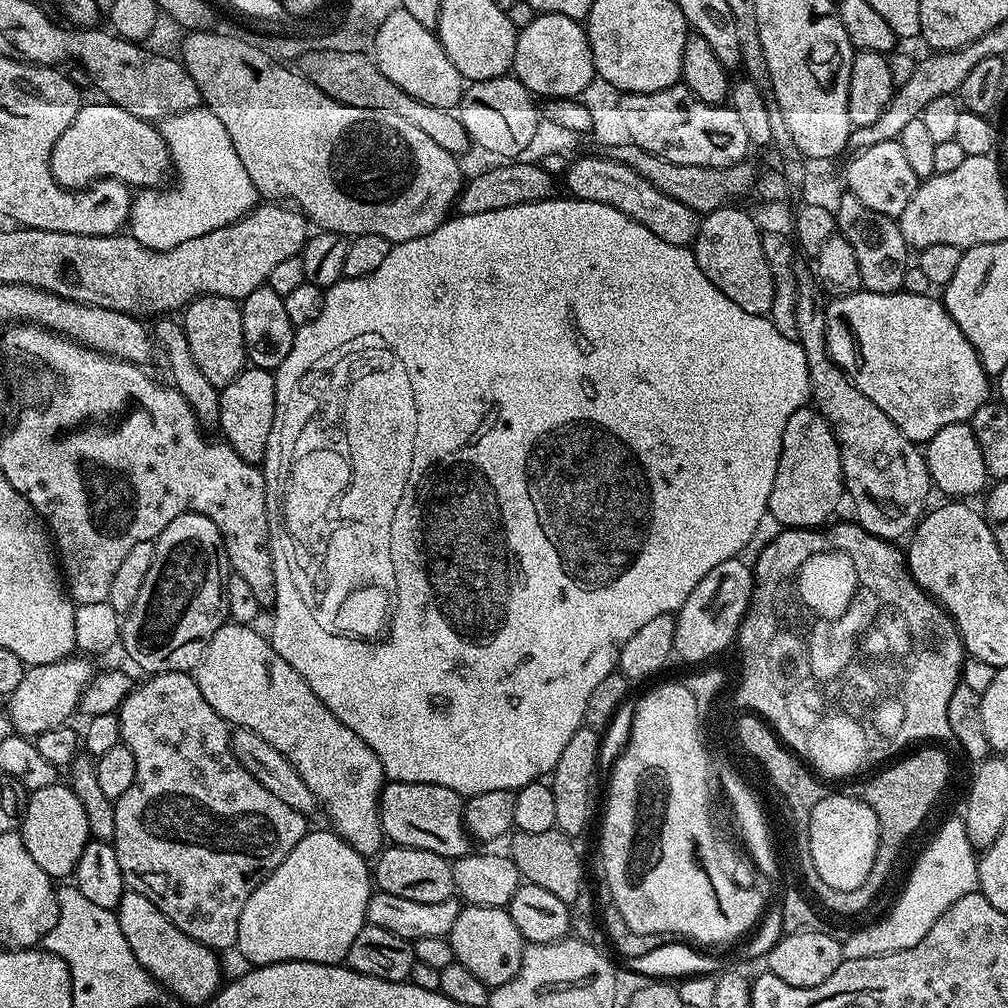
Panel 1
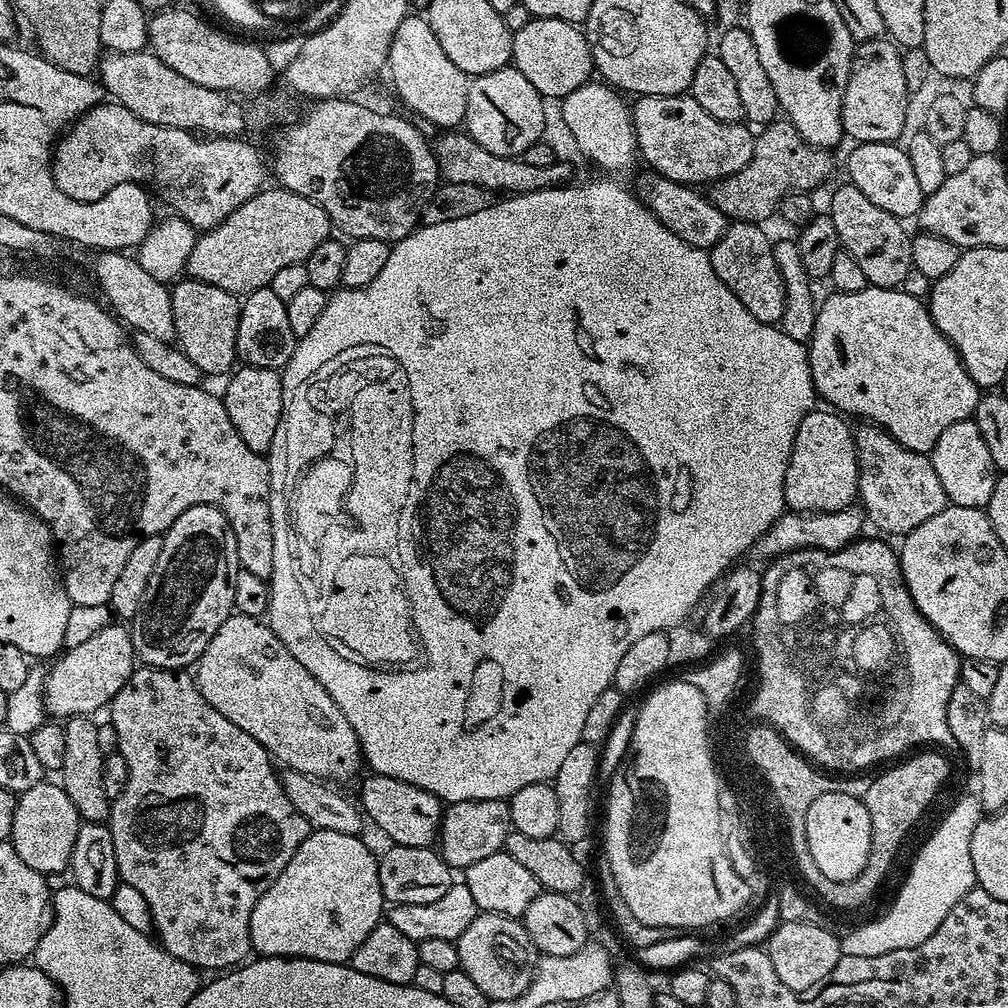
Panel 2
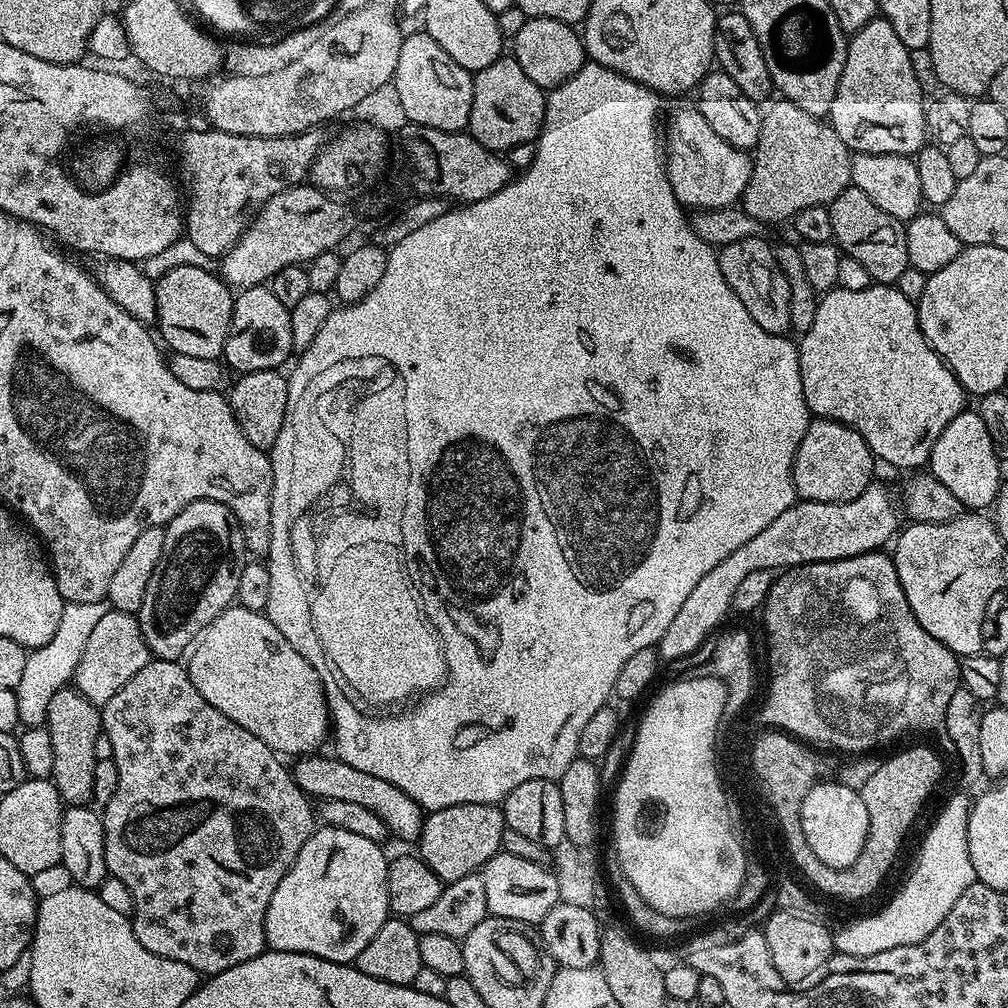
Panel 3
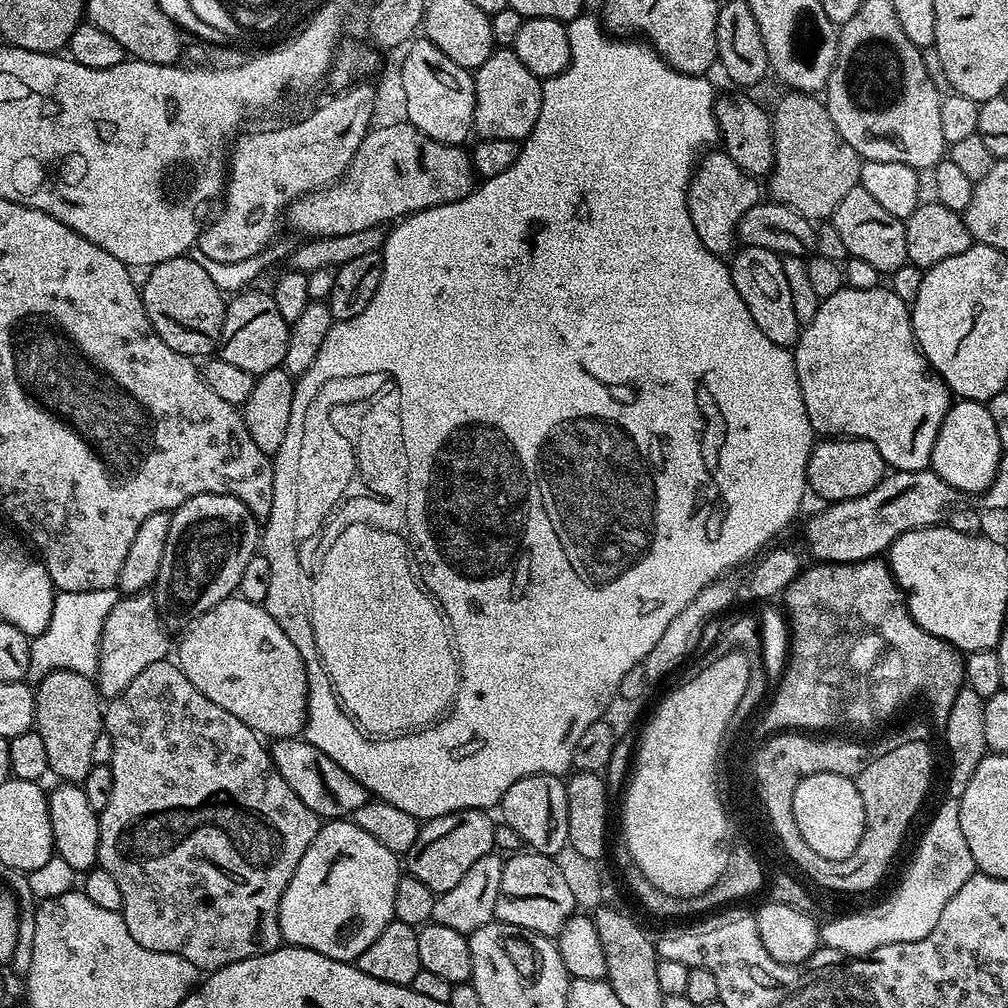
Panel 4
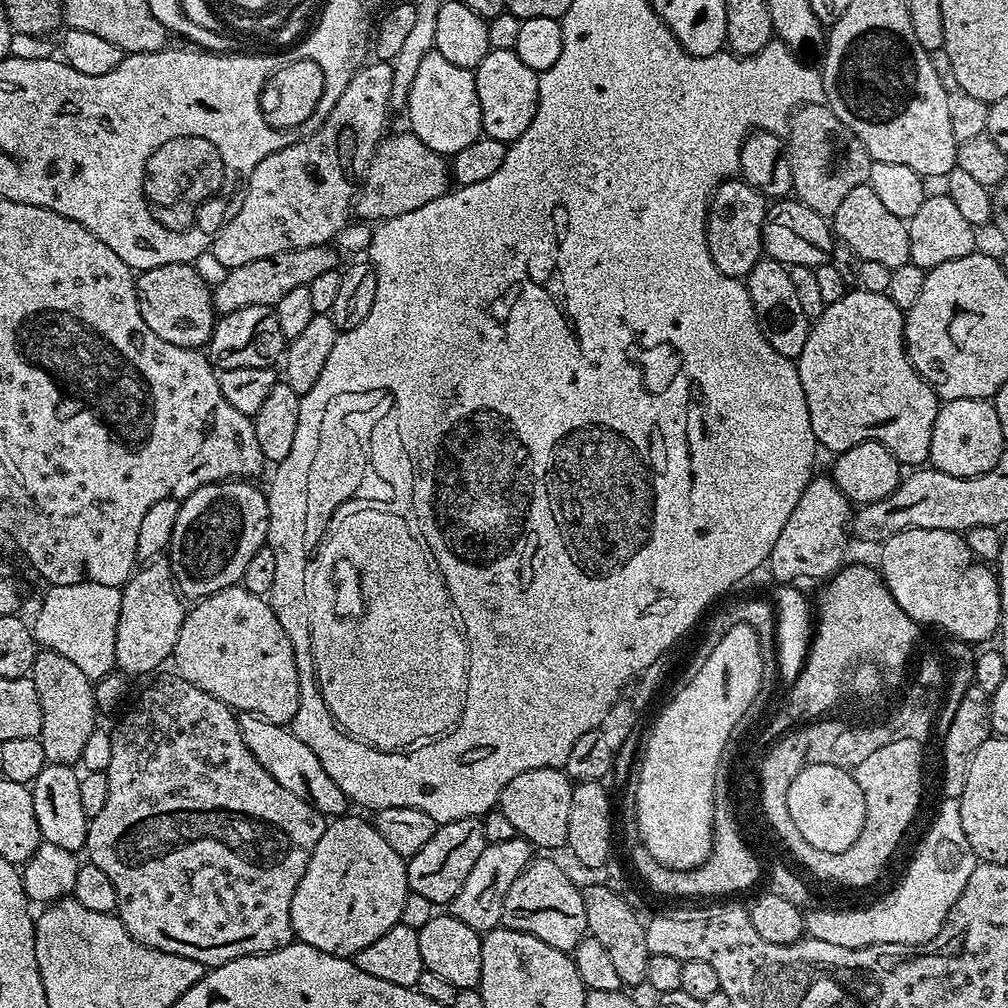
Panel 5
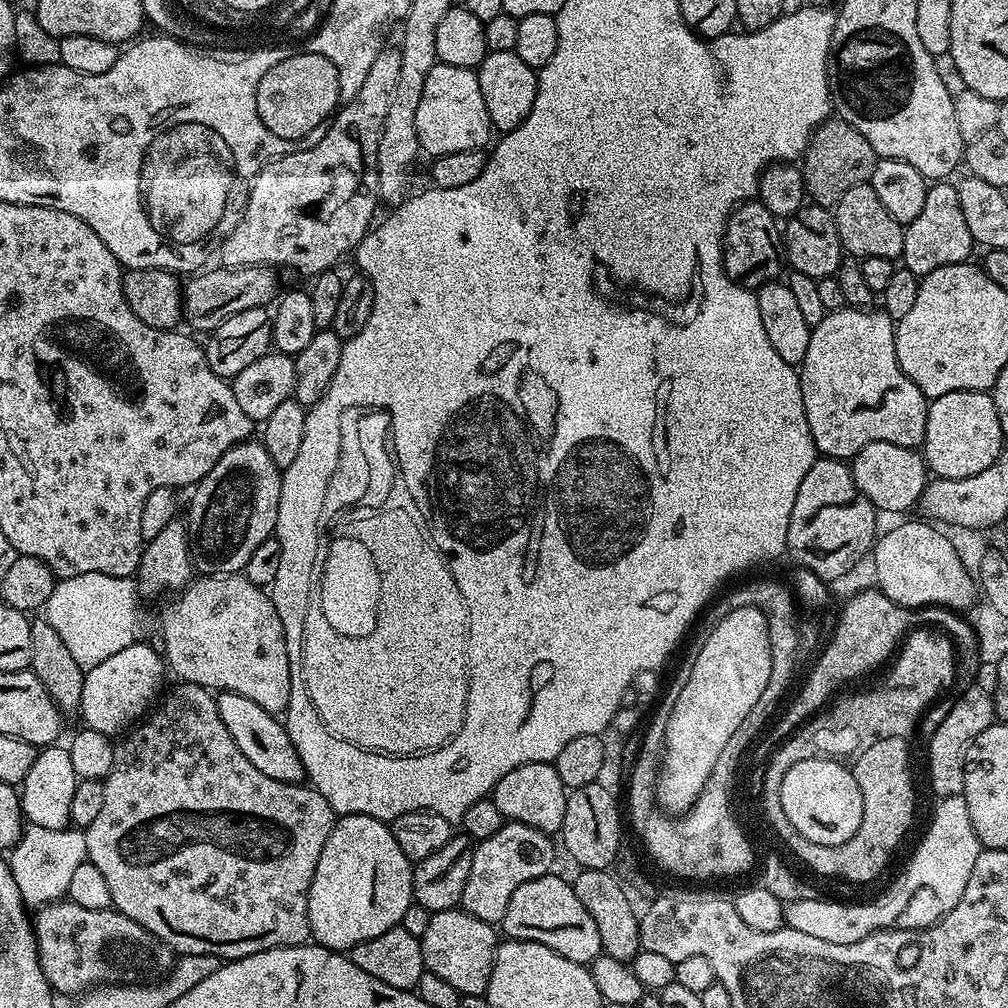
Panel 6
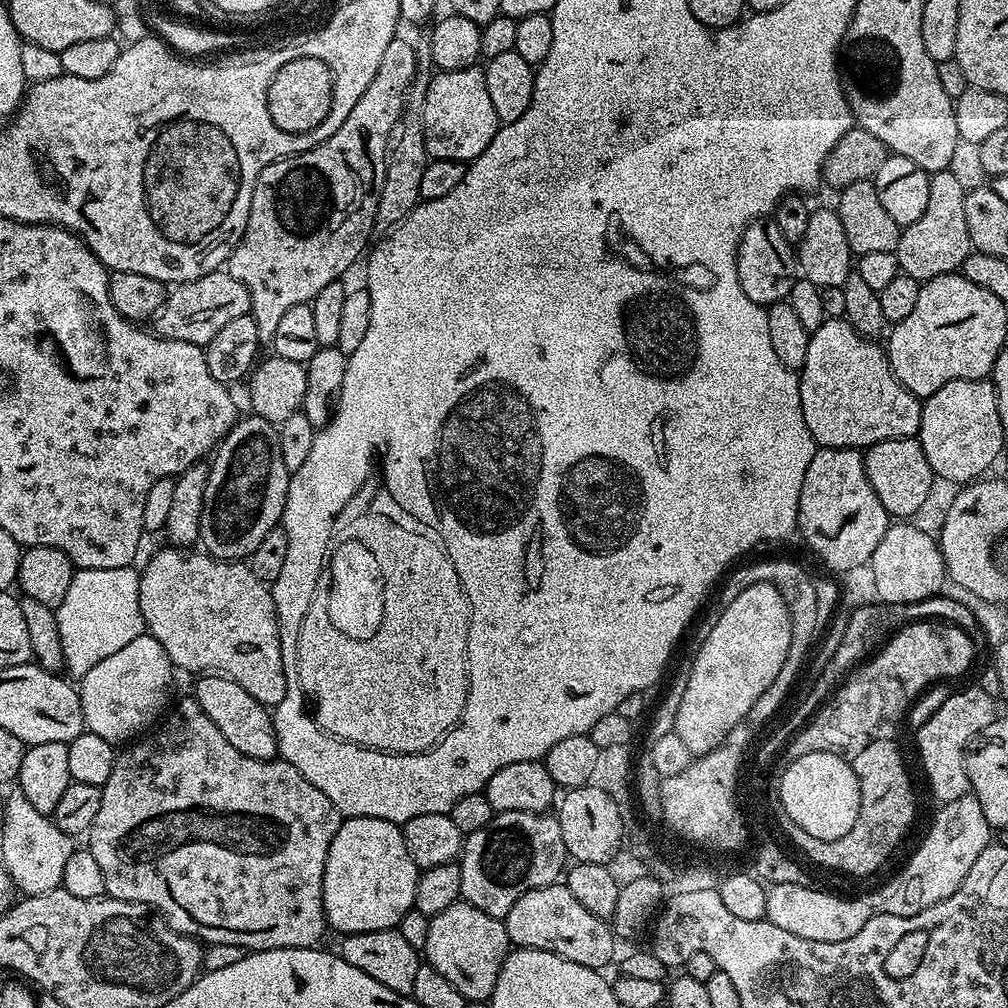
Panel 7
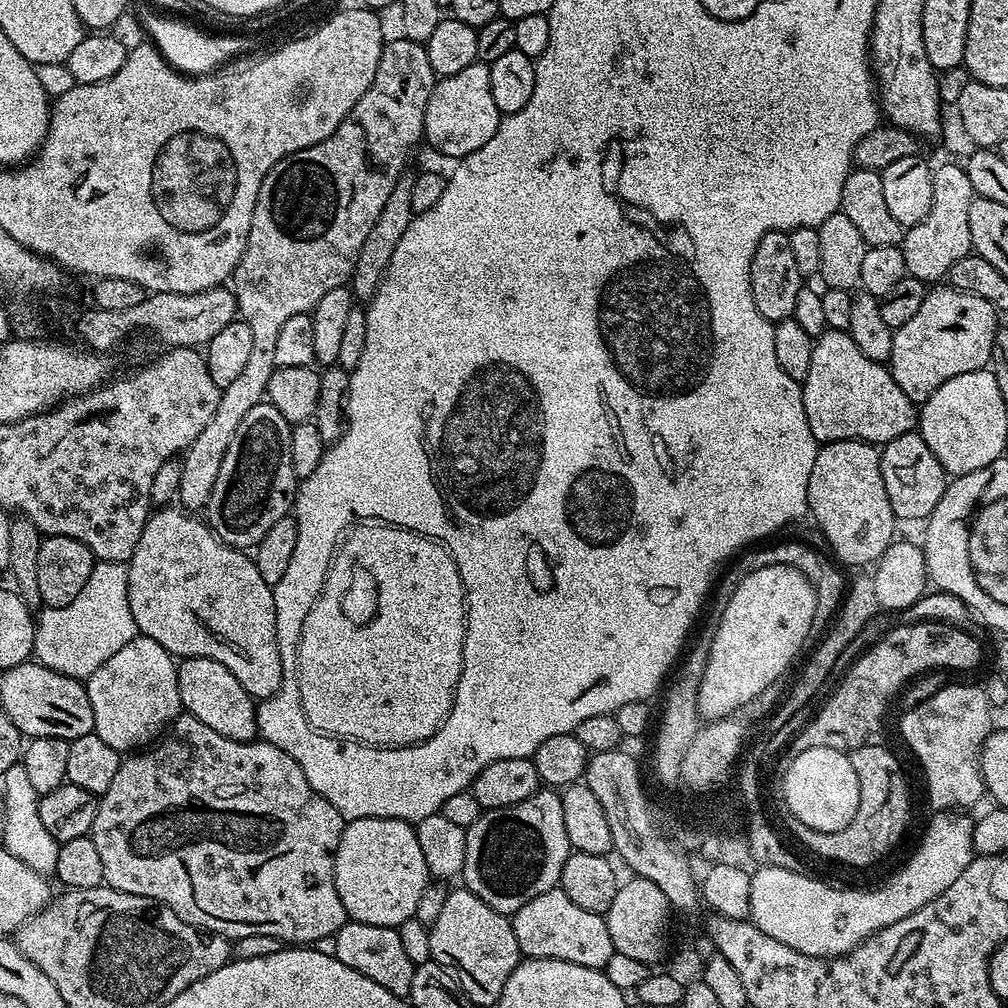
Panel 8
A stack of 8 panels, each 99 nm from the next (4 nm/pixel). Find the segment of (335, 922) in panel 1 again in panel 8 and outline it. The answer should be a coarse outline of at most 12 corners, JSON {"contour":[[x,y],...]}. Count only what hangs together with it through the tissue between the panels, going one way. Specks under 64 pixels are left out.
{"contour":[[345,823],[334,886],[351,919],[397,929],[429,883],[415,827]]}

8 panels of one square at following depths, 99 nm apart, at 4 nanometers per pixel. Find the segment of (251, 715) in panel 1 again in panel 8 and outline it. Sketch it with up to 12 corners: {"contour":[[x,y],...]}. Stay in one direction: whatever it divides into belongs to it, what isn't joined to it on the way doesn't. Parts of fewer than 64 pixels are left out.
{"contour":[[179,506],[127,561],[137,633],[222,662],[284,677],[272,585]]}

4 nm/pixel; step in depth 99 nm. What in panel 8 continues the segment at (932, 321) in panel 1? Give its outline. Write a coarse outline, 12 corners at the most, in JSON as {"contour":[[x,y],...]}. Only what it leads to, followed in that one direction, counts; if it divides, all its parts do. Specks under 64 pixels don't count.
{"contour":[[847,331],[815,337],[802,387],[820,444],[883,446],[917,405]]}

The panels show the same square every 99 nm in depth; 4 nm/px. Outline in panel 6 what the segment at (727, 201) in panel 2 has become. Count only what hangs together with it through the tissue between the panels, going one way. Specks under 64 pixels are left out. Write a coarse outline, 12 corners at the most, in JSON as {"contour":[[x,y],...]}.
{"contour":[[846,121],[816,128],[802,157],[807,195],[834,206],[871,181],[874,146]]}

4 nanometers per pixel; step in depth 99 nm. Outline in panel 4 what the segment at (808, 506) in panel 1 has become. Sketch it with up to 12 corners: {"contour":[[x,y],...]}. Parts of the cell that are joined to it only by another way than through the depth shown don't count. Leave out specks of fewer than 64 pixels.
{"contour":[[824,438],[808,486],[824,502],[858,498],[886,465],[869,440]]}

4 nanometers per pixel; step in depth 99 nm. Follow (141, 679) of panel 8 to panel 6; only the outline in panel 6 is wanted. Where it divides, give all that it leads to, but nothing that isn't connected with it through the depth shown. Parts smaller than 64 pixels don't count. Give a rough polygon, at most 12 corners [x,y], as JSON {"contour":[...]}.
{"contour":[[144,643],[85,671],[83,727],[116,738],[153,707],[166,661]]}

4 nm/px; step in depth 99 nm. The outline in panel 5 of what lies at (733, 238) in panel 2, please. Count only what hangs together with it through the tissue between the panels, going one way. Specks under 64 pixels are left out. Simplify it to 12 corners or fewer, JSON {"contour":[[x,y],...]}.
{"contour":[[762,258],[746,287],[766,342],[795,361],[810,322],[788,268]]}

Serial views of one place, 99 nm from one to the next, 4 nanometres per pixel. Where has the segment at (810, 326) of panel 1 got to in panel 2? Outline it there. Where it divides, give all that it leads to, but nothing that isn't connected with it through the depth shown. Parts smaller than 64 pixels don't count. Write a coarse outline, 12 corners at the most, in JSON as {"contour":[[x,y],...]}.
{"contour":[[853,433],[869,525],[903,538],[948,507],[931,455]]}

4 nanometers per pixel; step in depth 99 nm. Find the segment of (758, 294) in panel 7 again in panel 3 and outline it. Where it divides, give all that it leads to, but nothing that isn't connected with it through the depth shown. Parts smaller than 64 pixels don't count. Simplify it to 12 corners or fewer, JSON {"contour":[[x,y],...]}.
{"contour":[[695,106],[662,132],[670,186],[688,210],[731,208],[752,156]]}

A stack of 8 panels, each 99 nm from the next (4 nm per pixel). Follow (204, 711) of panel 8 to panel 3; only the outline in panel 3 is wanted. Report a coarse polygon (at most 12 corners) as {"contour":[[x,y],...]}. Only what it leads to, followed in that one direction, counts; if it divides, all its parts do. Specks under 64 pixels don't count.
{"contour":[[335,755],[291,765],[309,798],[374,810],[389,833],[419,841],[425,809]]}

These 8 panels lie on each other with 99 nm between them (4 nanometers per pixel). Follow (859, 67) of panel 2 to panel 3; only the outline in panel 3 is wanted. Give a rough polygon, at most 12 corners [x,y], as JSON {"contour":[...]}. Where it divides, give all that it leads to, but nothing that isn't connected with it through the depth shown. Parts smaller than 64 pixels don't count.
{"contour":[[894,26],[851,33],[830,113],[853,153],[915,157],[926,94]]}

